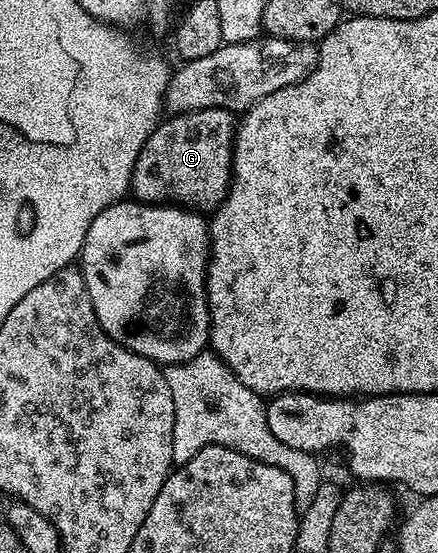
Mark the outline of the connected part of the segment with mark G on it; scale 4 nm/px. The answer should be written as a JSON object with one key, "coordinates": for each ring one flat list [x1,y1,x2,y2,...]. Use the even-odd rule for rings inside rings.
{"coordinates":[[208,108,194,112,178,112,162,119,157,129,147,138,135,162,129,183,132,199,143,204,176,202,182,208,212,214,229,194,229,181,233,178,233,137,235,116,225,108]]}

